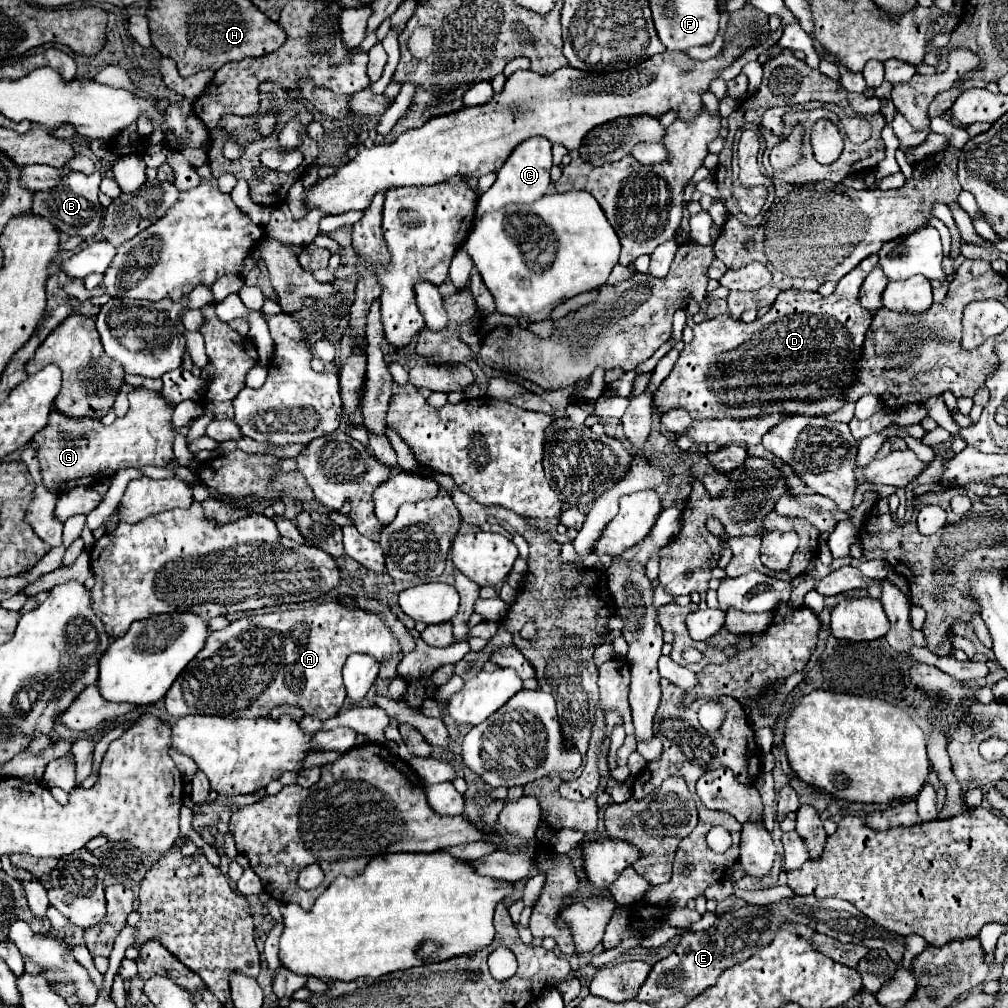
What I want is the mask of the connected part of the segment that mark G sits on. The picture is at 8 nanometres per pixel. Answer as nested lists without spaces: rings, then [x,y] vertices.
[[[134,389],[128,393],[130,409],[124,417],[112,425],[104,425],[100,419],[78,417],[72,419],[60,411],[52,411],[48,425],[34,435],[38,445],[40,475],[44,487],[52,493],[60,493],[62,485],[74,481],[76,485],[94,485],[98,479],[112,477],[122,467],[166,467],[172,461],[174,431],[170,427],[172,407],[160,393],[148,389]]]

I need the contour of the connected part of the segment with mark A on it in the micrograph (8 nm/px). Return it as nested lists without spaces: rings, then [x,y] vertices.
[[[324,601],[324,603],[312,605],[312,607],[300,607],[300,609],[284,605],[284,609],[278,609],[278,611],[272,611],[272,613],[248,615],[248,617],[242,617],[238,621],[232,621],[228,627],[224,627],[220,631],[210,633],[210,639],[206,641],[206,647],[186,665],[182,675],[178,675],[178,679],[174,681],[170,691],[166,693],[166,697],[164,697],[166,711],[174,719],[186,717],[186,715],[218,715],[218,717],[224,717],[224,719],[240,719],[240,717],[268,717],[268,713],[278,705],[294,705],[294,707],[300,707],[304,711],[304,715],[312,715],[312,717],[324,721],[324,719],[330,719],[330,717],[338,715],[340,707],[344,705],[346,691],[344,691],[344,685],[342,685],[342,665],[348,659],[348,655],[352,655],[352,653],[366,653],[366,655],[374,657],[376,661],[382,661],[382,659],[390,659],[390,657],[400,655],[402,647],[400,647],[398,639],[394,637],[394,633],[390,631],[390,627],[386,625],[386,621],[380,613],[376,615],[376,613],[360,609],[360,607],[346,607],[340,601]]]

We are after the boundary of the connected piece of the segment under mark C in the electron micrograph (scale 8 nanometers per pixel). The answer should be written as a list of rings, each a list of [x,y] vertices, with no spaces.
[[[530,137],[522,141],[498,171],[494,185],[478,199],[476,218],[480,218],[482,213],[502,209],[510,203],[532,203],[542,195],[546,195],[550,187],[550,167],[552,167],[552,143],[548,139]]]

